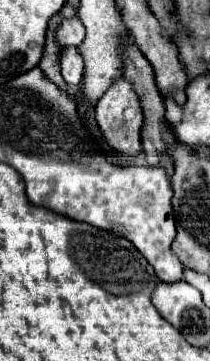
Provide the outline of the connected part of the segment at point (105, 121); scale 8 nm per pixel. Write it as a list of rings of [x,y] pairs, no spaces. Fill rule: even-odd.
[[[118,79],[98,101],[96,105],[96,123],[102,131],[104,141],[120,155],[138,155],[142,151],[140,127],[142,127],[142,109],[136,91],[126,79]]]

